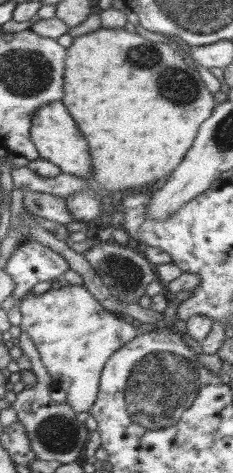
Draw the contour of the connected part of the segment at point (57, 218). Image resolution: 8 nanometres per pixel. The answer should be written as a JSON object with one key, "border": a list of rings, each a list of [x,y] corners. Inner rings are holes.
{"border":[[[25,191],[23,194],[23,206],[35,214],[35,216],[49,219],[50,221],[66,225],[75,220],[75,216],[69,212],[63,198],[47,193],[35,193]]]}

